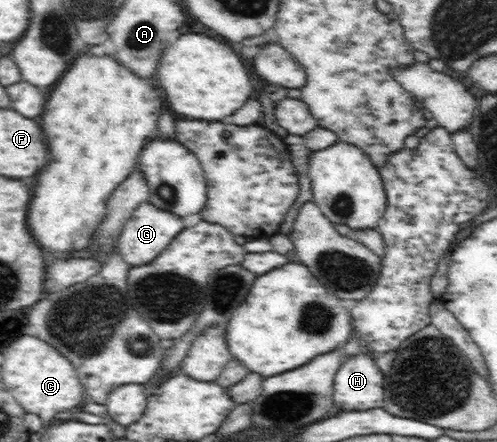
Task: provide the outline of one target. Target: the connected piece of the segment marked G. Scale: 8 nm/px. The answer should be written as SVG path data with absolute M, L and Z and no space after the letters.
M149 200L133 212L133 215L123 229L120 236L119 254L130 267L139 267L141 264L148 264L149 261L155 260L157 256L185 230L185 221L181 216L169 210L154 206Z

